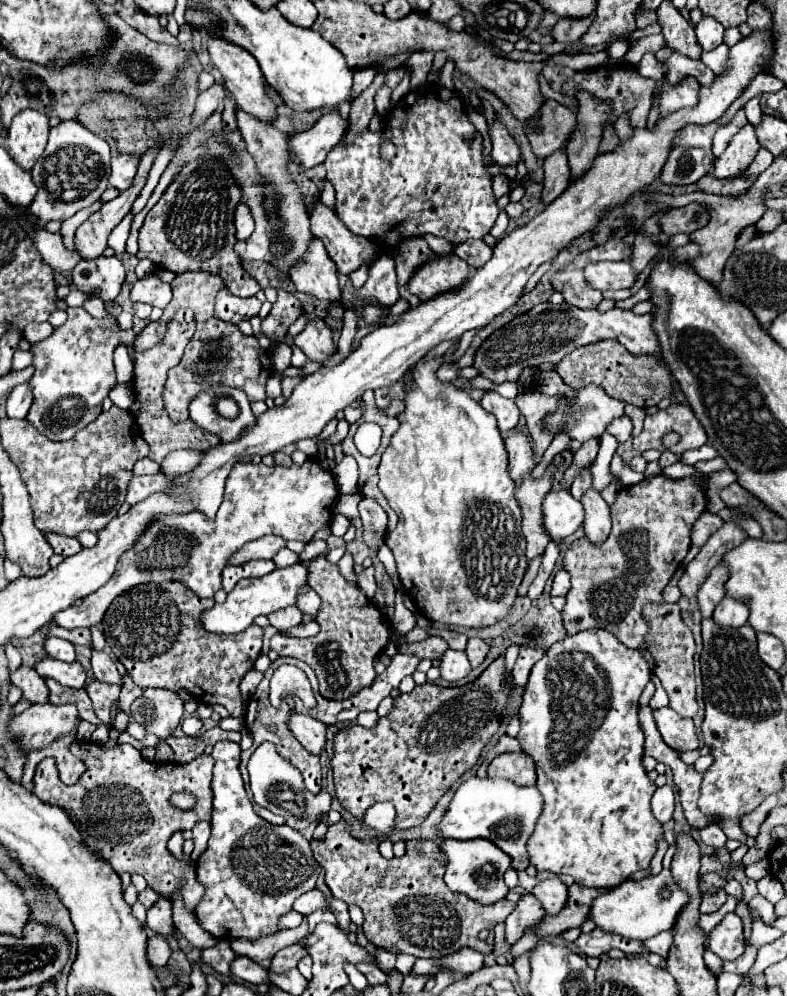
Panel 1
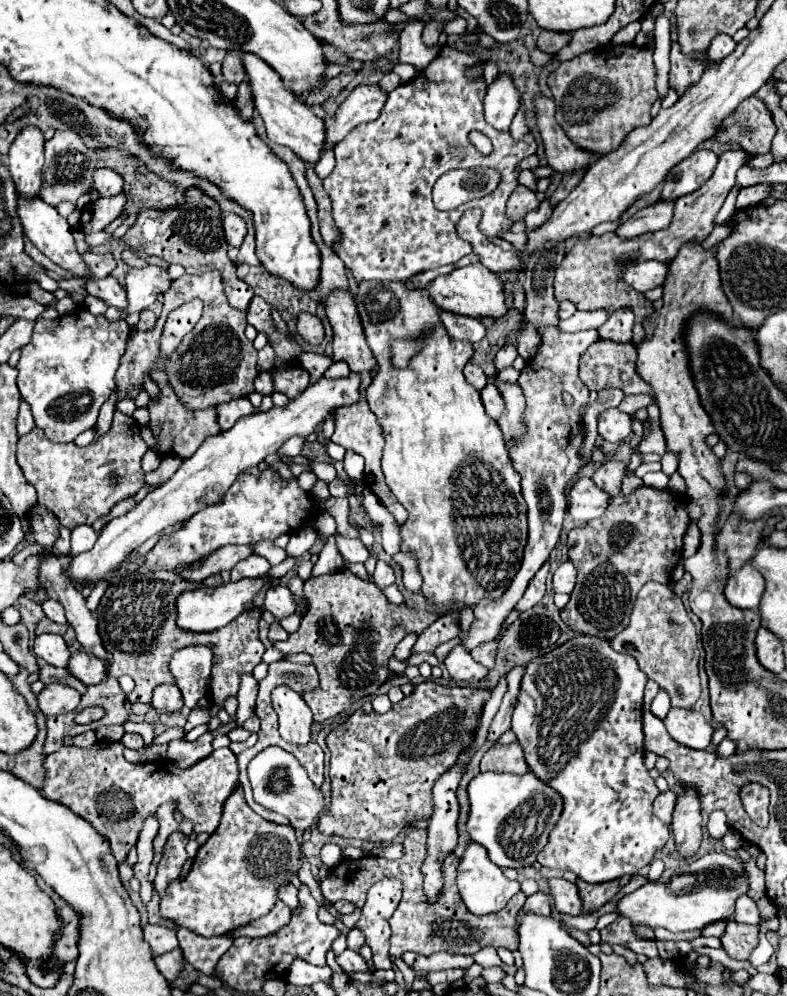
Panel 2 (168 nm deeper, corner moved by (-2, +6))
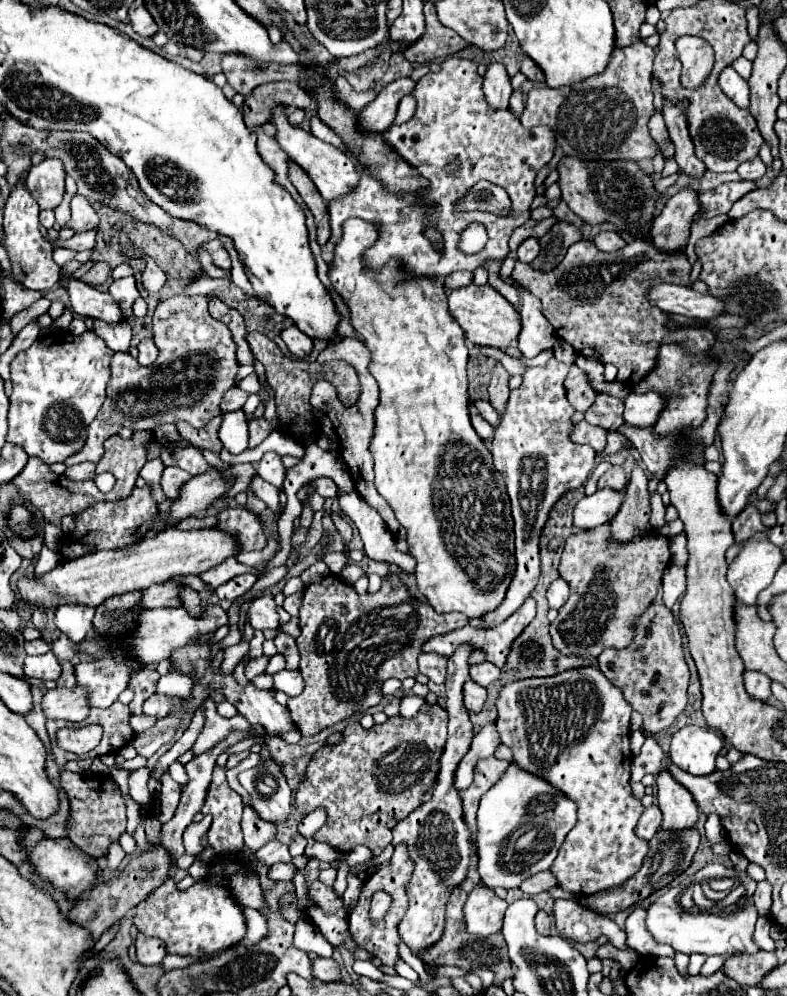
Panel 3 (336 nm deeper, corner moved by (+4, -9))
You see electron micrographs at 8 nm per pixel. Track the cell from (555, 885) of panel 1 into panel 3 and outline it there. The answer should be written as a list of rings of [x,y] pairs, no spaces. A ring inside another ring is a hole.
[[[555,901],[555,927],[561,937],[587,943],[605,935],[617,949],[627,949],[627,935],[609,917],[579,905],[577,901]]]

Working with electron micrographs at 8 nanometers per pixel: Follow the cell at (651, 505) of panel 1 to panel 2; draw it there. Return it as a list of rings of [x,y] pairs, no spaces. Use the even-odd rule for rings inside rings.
[[[641,486],[633,490],[629,496],[619,494],[611,500],[607,512],[601,518],[595,518],[583,526],[577,526],[569,532],[567,546],[569,546],[569,560],[577,568],[577,582],[571,592],[569,604],[561,610],[561,620],[579,634],[591,634],[591,636],[603,636],[607,640],[615,638],[619,632],[623,632],[629,624],[631,608],[635,602],[635,596],[647,582],[661,582],[669,584],[671,574],[675,566],[683,558],[683,536],[691,522],[687,514],[687,500],[685,494],[675,494],[669,490],[649,488]]]

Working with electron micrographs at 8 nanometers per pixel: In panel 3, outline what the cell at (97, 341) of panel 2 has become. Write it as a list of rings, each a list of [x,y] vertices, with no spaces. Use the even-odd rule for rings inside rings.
[[[57,331],[37,339],[27,351],[21,351],[17,359],[11,363],[11,383],[13,393],[9,397],[9,433],[7,443],[19,445],[25,449],[29,457],[39,457],[47,465],[61,463],[67,457],[75,455],[87,439],[87,427],[99,413],[105,401],[105,385],[109,381],[109,359],[115,353],[97,337],[93,331],[85,331],[83,335],[73,335],[71,331]]]

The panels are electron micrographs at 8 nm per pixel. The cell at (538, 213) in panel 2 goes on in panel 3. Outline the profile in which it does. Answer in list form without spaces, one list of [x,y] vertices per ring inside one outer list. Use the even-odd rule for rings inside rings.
[[[525,239],[517,249],[517,259],[521,263],[531,263],[539,255],[539,241],[537,239]]]

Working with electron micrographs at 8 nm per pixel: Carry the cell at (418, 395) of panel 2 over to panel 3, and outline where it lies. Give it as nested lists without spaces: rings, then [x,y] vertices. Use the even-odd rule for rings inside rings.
[[[347,219],[343,225],[341,225],[341,229],[343,229],[343,233],[341,233],[341,239],[339,239],[339,243],[337,243],[337,247],[335,247],[335,251],[333,251],[333,263],[329,263],[329,279],[331,279],[331,283],[333,283],[333,287],[335,287],[335,291],[345,299],[345,303],[347,303],[347,307],[349,307],[349,311],[351,311],[351,323],[353,323],[353,327],[355,327],[355,331],[357,331],[357,335],[359,337],[363,337],[363,343],[367,345],[367,349],[371,351],[371,367],[369,367],[369,371],[371,371],[371,375],[377,379],[377,383],[379,383],[379,389],[381,389],[381,401],[379,401],[379,405],[377,405],[377,409],[375,409],[375,437],[373,437],[373,441],[371,441],[371,453],[373,453],[373,459],[375,459],[375,487],[377,487],[377,491],[387,499],[387,503],[391,505],[391,509],[395,511],[395,517],[397,517],[397,521],[407,529],[407,543],[409,543],[409,547],[411,547],[411,555],[417,559],[417,567],[415,567],[415,575],[417,575],[417,585],[419,585],[419,591],[421,591],[421,595],[427,599],[427,603],[437,611],[437,613],[451,613],[451,611],[459,611],[459,613],[465,613],[469,619],[473,619],[473,617],[481,617],[481,615],[487,615],[489,611],[495,611],[495,607],[497,605],[501,605],[501,601],[505,599],[505,591],[507,591],[507,587],[509,587],[509,583],[511,583],[511,577],[513,577],[513,573],[515,573],[515,533],[513,533],[513,517],[511,517],[511,501],[509,501],[509,495],[507,495],[507,489],[505,489],[505,481],[503,481],[503,475],[493,467],[493,459],[491,459],[491,453],[487,451],[487,447],[485,447],[485,443],[483,443],[483,439],[473,431],[473,425],[471,425],[471,419],[469,419],[469,411],[467,411],[467,361],[469,361],[469,351],[467,351],[467,345],[465,345],[465,333],[461,331],[461,327],[459,327],[459,323],[449,315],[449,307],[447,307],[447,295],[445,295],[445,287],[443,287],[443,277],[438,279],[437,276],[426,277],[426,276],[415,276],[415,275],[408,275],[405,274],[401,270],[401,263],[398,259],[393,258],[388,263],[385,263],[385,266],[382,270],[377,274],[377,279],[373,279],[373,275],[365,275],[365,265],[363,265],[363,253],[377,241],[377,227],[373,227],[373,223],[369,223],[369,221],[363,221],[363,219]]]

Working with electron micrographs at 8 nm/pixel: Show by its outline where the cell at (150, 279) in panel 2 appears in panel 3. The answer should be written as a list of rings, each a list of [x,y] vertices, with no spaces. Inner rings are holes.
[[[123,277],[119,281],[113,281],[111,287],[109,287],[109,295],[121,305],[125,315],[131,317],[131,303],[139,297],[139,291],[135,287],[135,279],[133,277]]]

